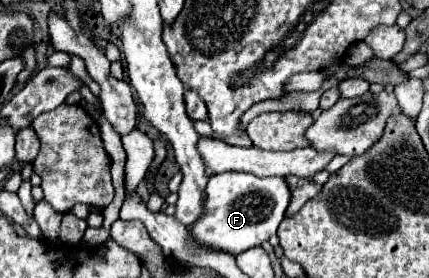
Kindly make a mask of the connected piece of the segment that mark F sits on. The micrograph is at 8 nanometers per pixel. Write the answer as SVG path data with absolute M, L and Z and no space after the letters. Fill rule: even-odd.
M247 172L213 174L205 192L205 216L191 226L191 234L203 246L221 248L233 256L269 240L285 218L285 210L291 200L285 178L259 178Z

